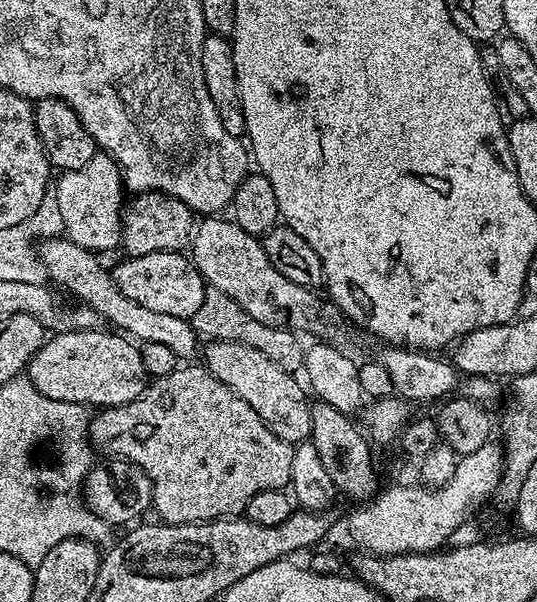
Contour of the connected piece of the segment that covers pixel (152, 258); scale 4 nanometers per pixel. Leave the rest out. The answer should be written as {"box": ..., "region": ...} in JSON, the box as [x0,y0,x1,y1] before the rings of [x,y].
{"box":[113,251,208,319],"region":[[[157,251],[153,255],[127,257],[113,269],[113,276],[117,288],[133,303],[139,303],[152,311],[186,319],[197,315],[198,309],[201,308],[201,299],[205,299],[205,291],[208,288],[195,262],[182,252]]]}

